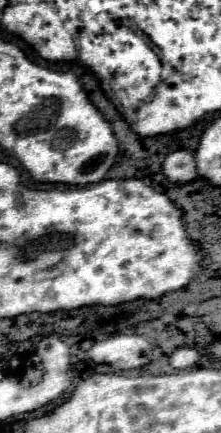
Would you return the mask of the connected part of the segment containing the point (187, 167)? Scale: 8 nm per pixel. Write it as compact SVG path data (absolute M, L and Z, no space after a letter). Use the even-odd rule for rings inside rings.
M186 149L170 153L162 163L162 173L168 181L176 185L188 185L196 179L196 163L194 155Z

